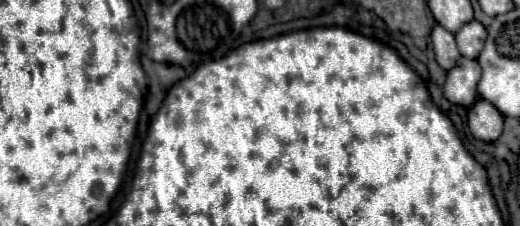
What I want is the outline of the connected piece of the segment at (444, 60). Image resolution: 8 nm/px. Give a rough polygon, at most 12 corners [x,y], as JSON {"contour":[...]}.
{"contour":[[441,25],[431,31],[437,63],[449,71],[457,63],[455,35]]}

